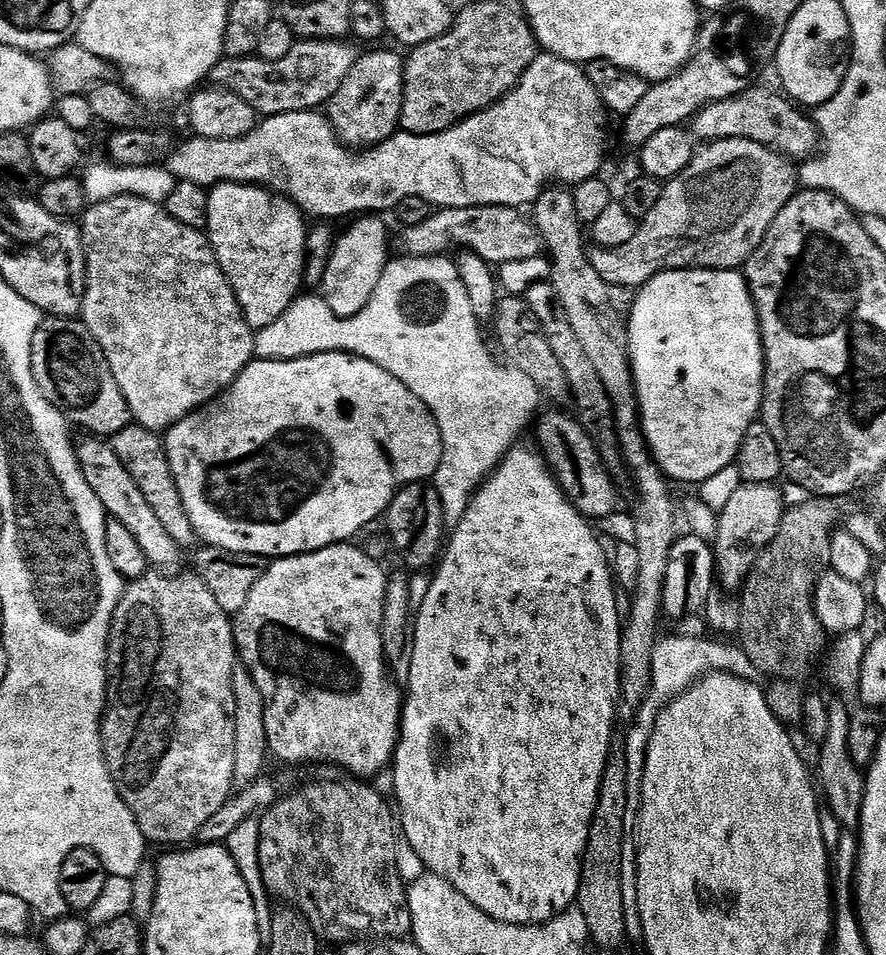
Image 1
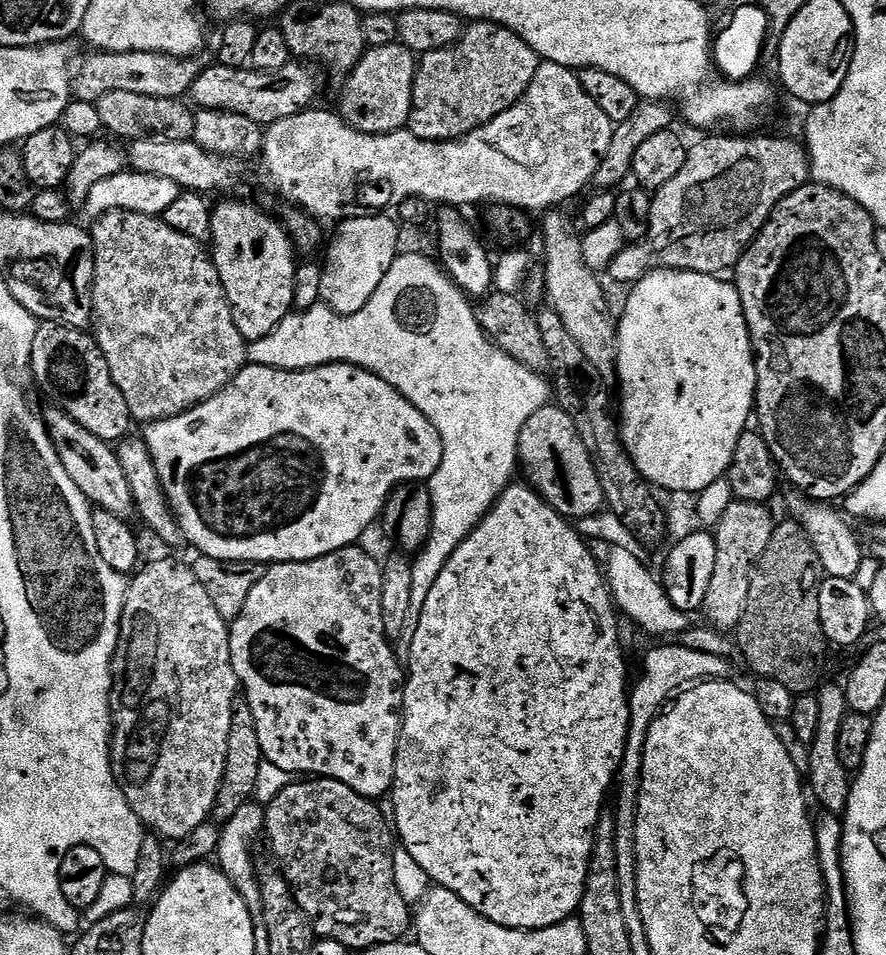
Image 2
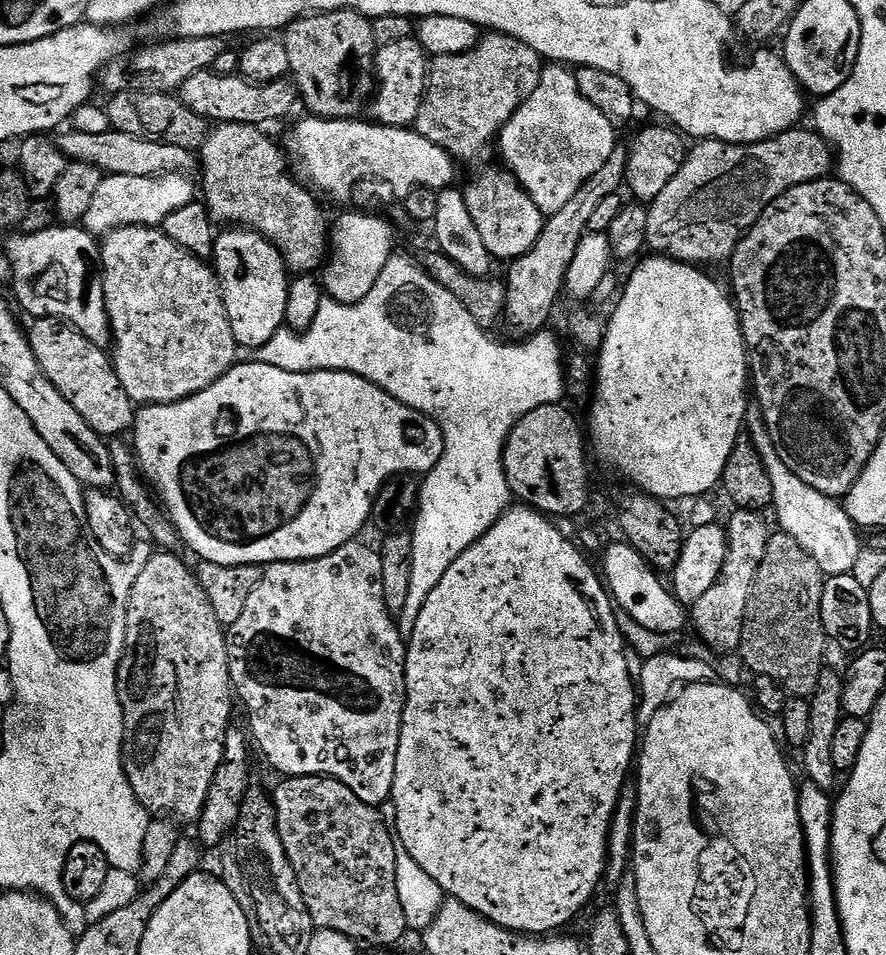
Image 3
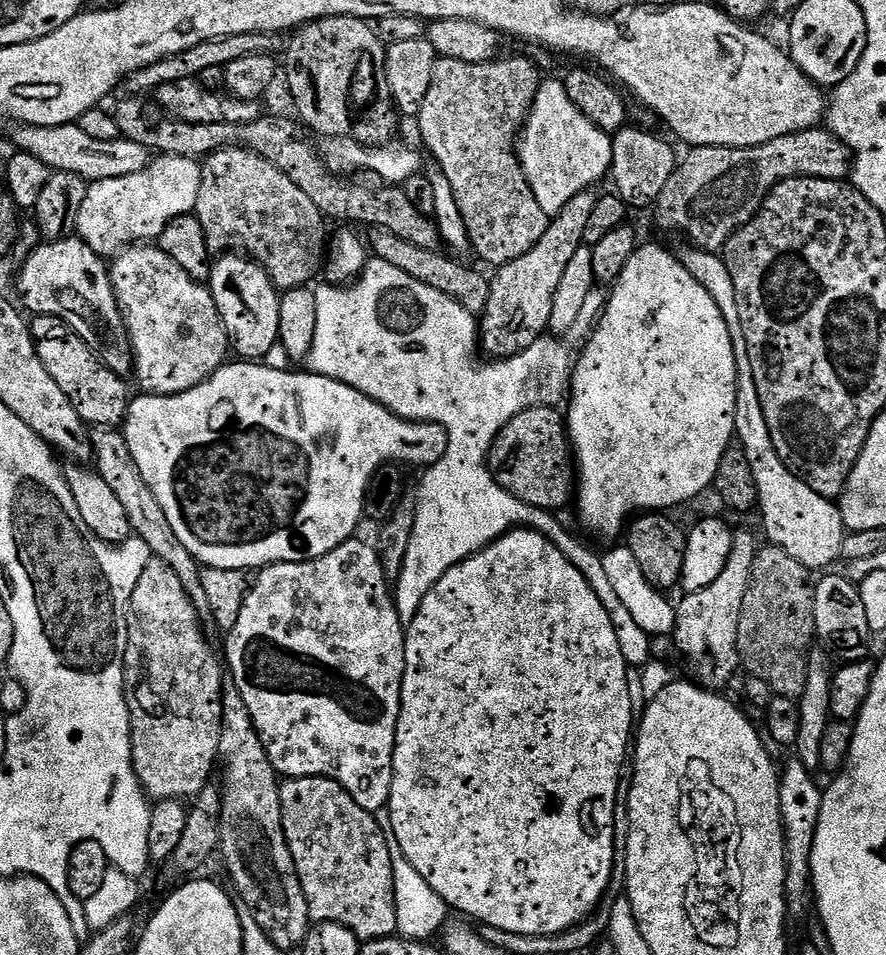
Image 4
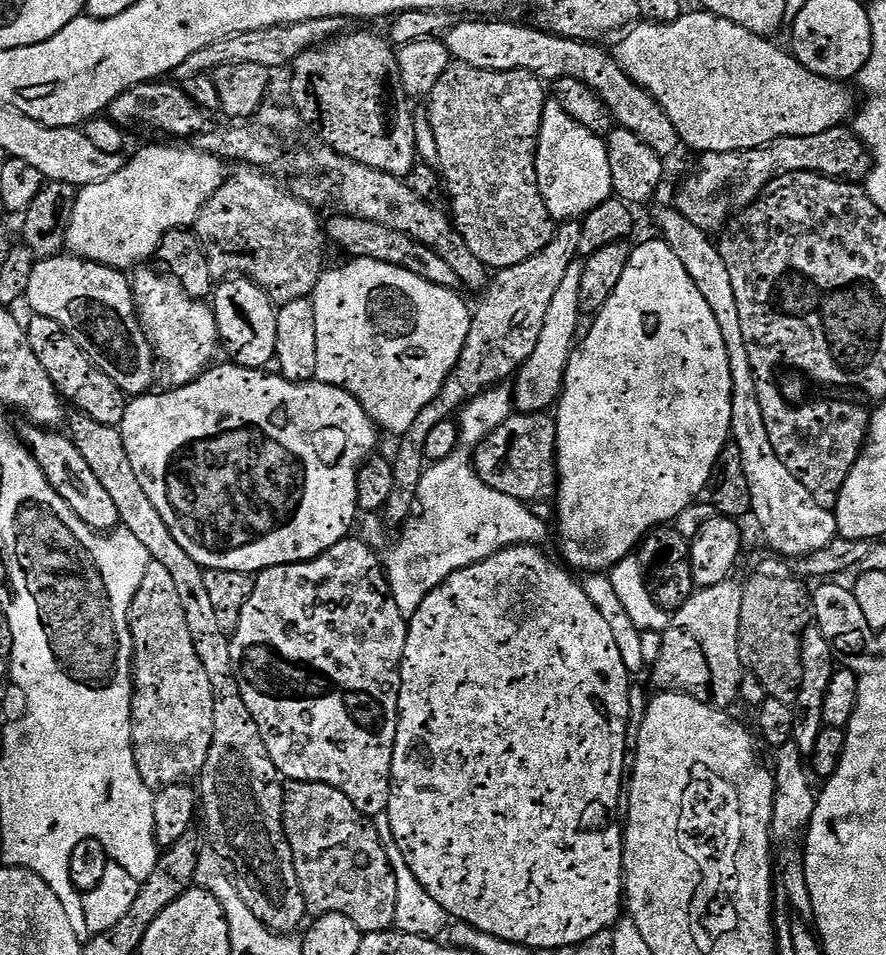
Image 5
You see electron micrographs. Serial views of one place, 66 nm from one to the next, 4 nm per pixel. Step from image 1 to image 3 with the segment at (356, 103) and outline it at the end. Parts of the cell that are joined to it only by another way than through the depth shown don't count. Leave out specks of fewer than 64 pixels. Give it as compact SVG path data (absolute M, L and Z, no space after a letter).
M414 36L381 45L376 52L373 68L376 91L370 104L373 119L384 127L413 125L424 101L430 60L423 46Z

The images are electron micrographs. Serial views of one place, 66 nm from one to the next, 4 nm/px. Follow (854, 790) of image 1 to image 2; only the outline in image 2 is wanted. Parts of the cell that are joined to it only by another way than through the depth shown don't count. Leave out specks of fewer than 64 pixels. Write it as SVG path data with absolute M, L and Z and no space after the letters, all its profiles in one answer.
M821 683L815 695L818 698L818 734L814 734L814 742L807 749L806 784L814 800L816 795L817 802L826 811L843 814L848 805L853 781L846 766L842 766L842 758L838 758L838 730L842 730L842 718L846 718L850 711L844 693L844 684Z

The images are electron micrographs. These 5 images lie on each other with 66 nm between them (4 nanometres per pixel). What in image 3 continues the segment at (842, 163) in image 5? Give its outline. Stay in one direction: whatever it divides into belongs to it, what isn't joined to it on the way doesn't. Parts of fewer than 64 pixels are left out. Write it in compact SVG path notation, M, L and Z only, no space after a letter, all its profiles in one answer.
M804 126L791 128L788 132L783 132L777 136L772 136L769 140L763 140L757 144L727 144L721 140L702 140L693 143L687 149L684 161L682 162L682 170L678 170L678 174L674 174L674 178L670 178L666 190L662 190L662 194L658 194L658 198L650 201L648 208L648 242L647 247L653 253L663 254L673 260L679 260L682 264L694 264L697 266L708 266L704 264L720 264L731 261L732 252L738 246L738 242L744 237L745 232L754 226L754 222L758 222L758 218L766 210L766 206L770 206L770 202L774 202L782 194L786 194L786 190L790 190L799 184L806 182L814 182L815 180L823 180L829 175L828 172L834 168L834 152L827 140L820 137L820 133L815 130L807 132Z

